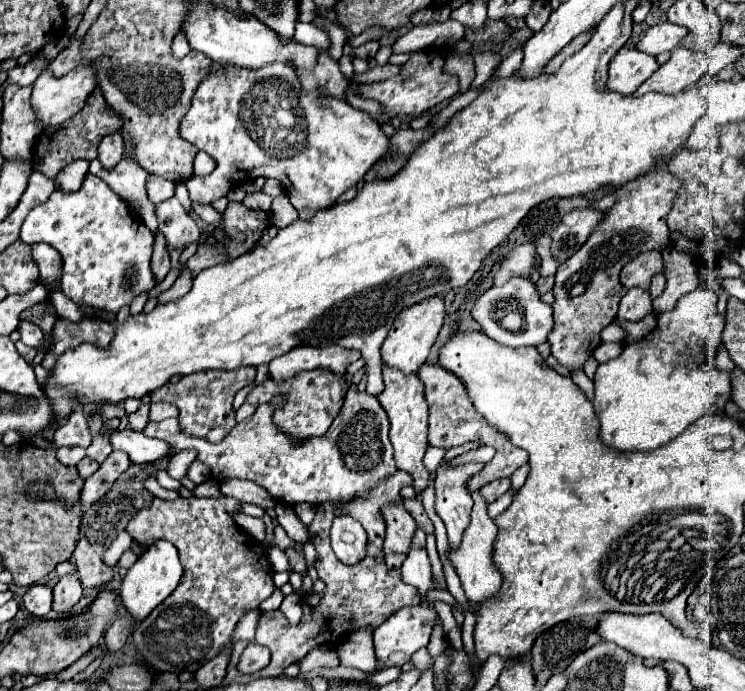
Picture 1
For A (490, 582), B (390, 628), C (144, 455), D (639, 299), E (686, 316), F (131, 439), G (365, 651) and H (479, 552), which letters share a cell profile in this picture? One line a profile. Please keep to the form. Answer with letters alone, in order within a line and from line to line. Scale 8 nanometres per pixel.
A H
B
C F
D
E
G

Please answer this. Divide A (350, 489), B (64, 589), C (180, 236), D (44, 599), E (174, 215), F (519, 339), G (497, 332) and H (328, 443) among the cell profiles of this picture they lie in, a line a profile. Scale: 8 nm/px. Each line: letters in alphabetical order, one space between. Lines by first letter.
A H
B
C E
D
F G

